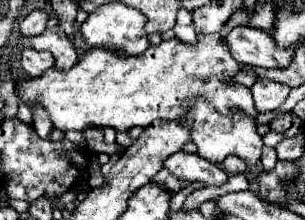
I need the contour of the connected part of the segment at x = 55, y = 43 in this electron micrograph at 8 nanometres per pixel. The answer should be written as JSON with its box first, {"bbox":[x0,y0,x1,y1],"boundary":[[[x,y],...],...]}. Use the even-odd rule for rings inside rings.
{"bbox":[29,25,77,69],"boundary":[[[59,25],[47,27],[41,35],[29,37],[29,43],[35,51],[49,51],[55,57],[57,69],[71,69],[77,63],[77,51]]]}

